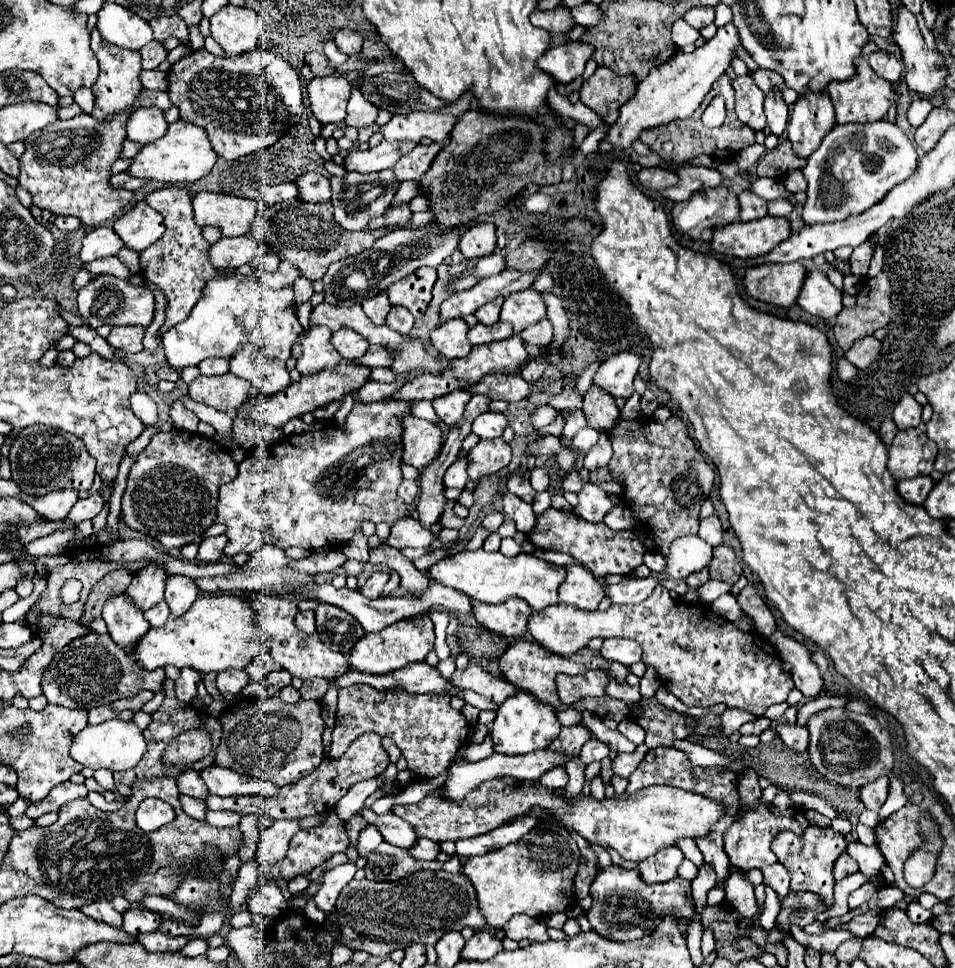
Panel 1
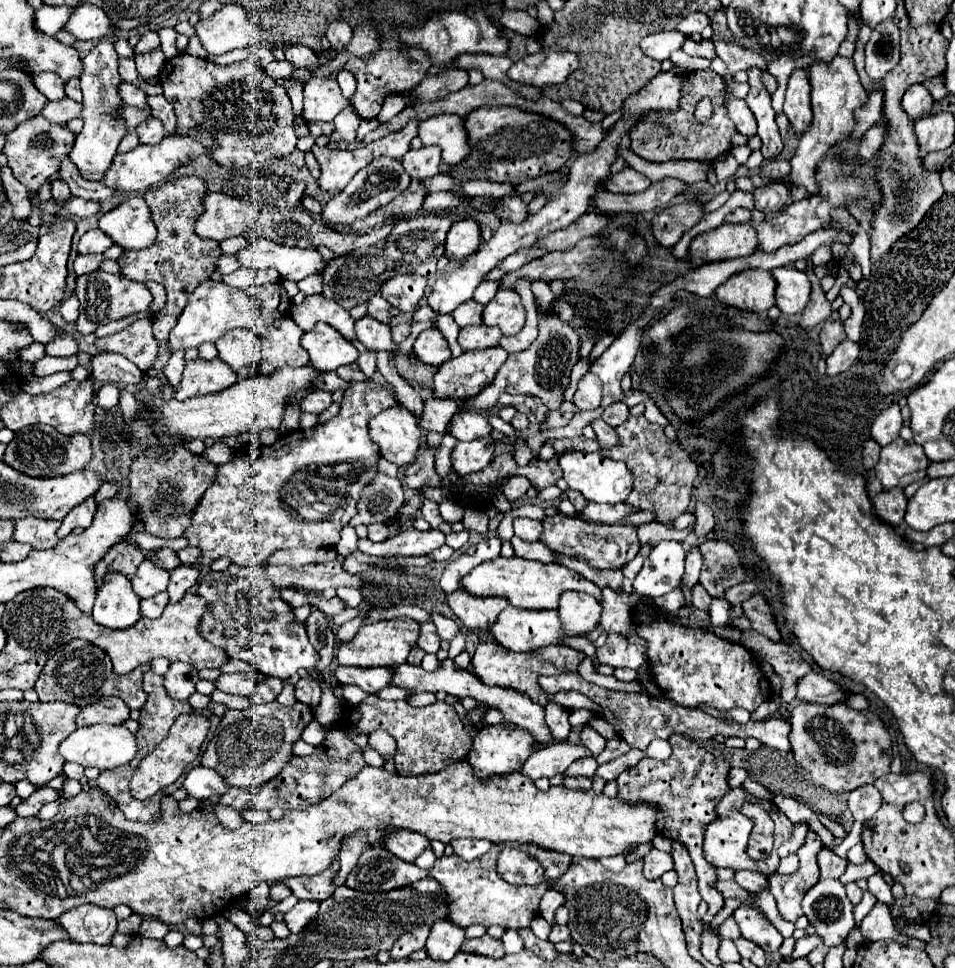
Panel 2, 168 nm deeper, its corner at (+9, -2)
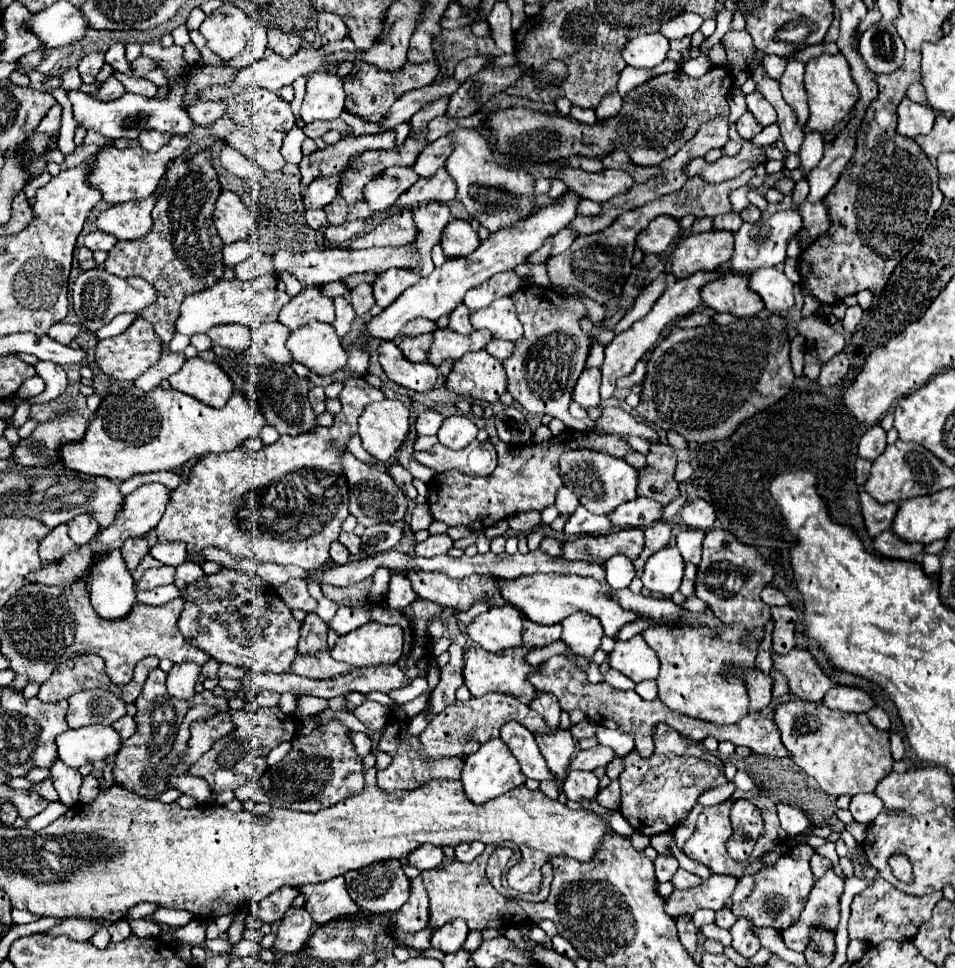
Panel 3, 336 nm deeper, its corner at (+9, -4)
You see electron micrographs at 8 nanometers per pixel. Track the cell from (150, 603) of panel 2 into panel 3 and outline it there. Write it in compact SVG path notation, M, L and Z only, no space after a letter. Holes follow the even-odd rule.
M170 584L170 586L160 586L160 588L152 588L152 590L138 590L136 600L142 604L150 604L150 606L160 606L166 604L168 600L174 600L180 596L180 590Z

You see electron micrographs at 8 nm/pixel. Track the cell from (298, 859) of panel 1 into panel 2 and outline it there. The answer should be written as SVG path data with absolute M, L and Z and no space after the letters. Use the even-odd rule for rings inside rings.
M336 860L336 862L332 862L332 866L328 866L328 870L324 870L324 874L300 876L300 878L284 878L280 882L288 884L288 888L292 890L292 894L298 900L322 902L322 900L326 900L334 892L334 886L330 884L330 880L336 876L338 868L340 868L340 864Z

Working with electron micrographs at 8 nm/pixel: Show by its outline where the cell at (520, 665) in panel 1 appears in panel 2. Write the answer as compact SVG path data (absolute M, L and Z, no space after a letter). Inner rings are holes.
M484 642L476 648L476 654L472 658L472 670L474 674L488 686L504 686L504 688L512 688L512 690L520 690L524 694L530 696L532 702L546 706L548 702L554 702L566 710L576 710L576 708L586 708L594 714L600 714L600 706L596 706L590 698L582 696L580 692L558 692L558 694L544 694L542 688L538 686L538 674L544 672L552 672L552 674L562 674L562 672L576 672L578 664L586 658L586 654L582 650L564 646L564 644L556 644L556 646L548 646L544 650L536 650L536 652L510 652L506 648L502 648L498 642Z

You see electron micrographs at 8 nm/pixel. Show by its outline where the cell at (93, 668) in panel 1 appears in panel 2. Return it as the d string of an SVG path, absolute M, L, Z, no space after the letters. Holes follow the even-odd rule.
M72 640L68 646L64 646L46 662L44 670L40 672L40 678L36 680L36 692L42 702L62 700L68 704L76 704L80 708L96 702L102 696L118 696L126 702L130 710L140 710L146 702L146 694L142 690L142 676L144 676L142 666L126 676L114 674L112 660L108 658L108 654L104 654L104 650L84 640Z

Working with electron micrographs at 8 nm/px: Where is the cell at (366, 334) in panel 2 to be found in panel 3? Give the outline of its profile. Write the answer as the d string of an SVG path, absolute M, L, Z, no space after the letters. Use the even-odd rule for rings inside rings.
M382 342L378 354L380 354L382 370L394 384L412 392L428 392L436 386L438 368L428 362L414 364L406 360L394 342Z

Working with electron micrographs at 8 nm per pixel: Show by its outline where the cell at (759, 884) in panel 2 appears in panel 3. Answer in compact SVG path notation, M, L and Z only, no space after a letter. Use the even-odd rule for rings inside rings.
M712 874L708 880L704 880L698 886L692 886L686 890L674 890L666 898L664 910L674 920L676 916L692 916L698 908L720 910L732 896L734 886L736 886L736 878Z

